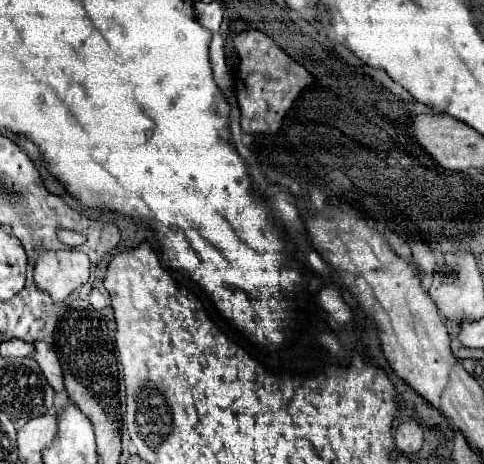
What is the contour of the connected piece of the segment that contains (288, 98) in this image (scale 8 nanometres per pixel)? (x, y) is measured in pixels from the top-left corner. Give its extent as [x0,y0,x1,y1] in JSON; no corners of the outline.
[235,30,313,134]

